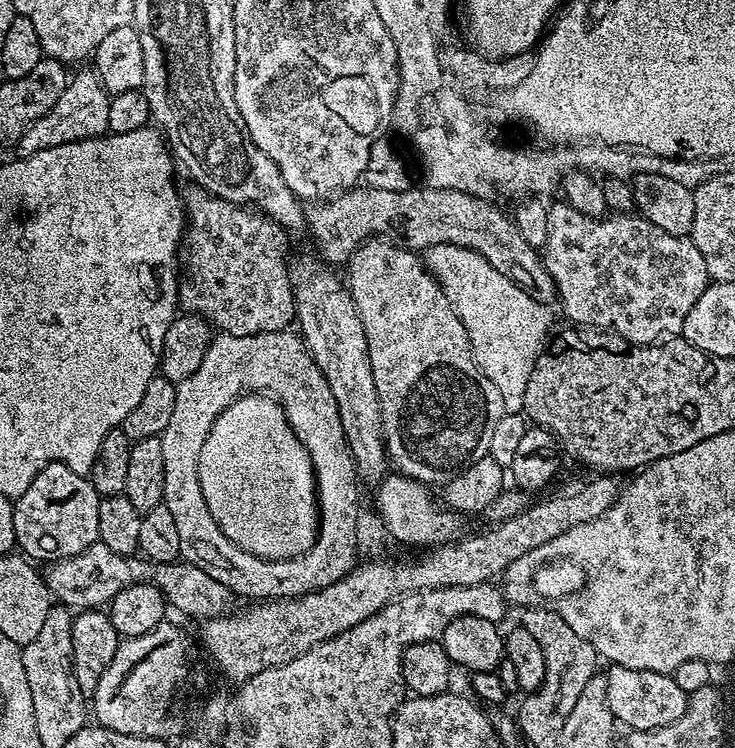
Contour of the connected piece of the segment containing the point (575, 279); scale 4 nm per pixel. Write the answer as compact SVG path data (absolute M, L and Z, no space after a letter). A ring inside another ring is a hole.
M567 202L556 204L548 212L548 233L544 236L544 248L542 247L542 259L544 269L550 274L550 278L556 287L556 296L560 308L576 324L589 324L592 328L601 328L604 332L613 332L616 336L621 336L627 343L632 346L647 346L663 341L665 338L676 338L683 333L686 314L690 314L694 302L702 298L702 294L707 290L710 277L706 270L706 258L698 251L698 246L694 246L691 238L686 236L675 236L666 234L654 222L650 222L644 216L639 214L605 214L598 217L587 217L586 214L579 213L578 210L572 209Z

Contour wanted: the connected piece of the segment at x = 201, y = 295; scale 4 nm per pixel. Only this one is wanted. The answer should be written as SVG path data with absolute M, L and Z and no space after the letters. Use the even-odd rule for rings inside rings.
M188 186L188 189L183 189L182 199L184 202L184 215L186 217L186 227L184 230L184 234L182 237L182 267L178 272L178 304L181 309L185 313L195 314L197 316L202 317L204 320L208 321L209 325L213 329L219 330L221 333L230 335L230 336L253 336L254 334L258 334L259 332L283 332L285 329L289 327L296 319L296 299L294 298L294 294L292 293L292 277L290 275L290 264L289 261L284 261L284 236L286 236L285 229L281 228L279 224L276 223L275 220L271 220L269 216L265 216L263 212L257 210L252 206L245 206L242 204L235 204L234 202L226 202L222 198L218 198L217 196L211 196L207 190L204 188L198 188L195 186Z

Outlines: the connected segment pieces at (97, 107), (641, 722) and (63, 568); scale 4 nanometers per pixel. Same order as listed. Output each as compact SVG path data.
M92 70L80 72L77 76L75 73L69 79L66 90L62 90L62 98L58 98L51 110L38 118L38 122L34 122L30 130L26 130L26 134L22 134L18 145L19 155L26 157L55 144L84 140L88 136L103 136L108 132L109 122L110 93L99 76Z
M611 665L603 673L606 678L606 702L610 702L613 720L633 732L658 730L678 722L688 709L688 697L672 674L654 670L630 670L630 666Z
M91 544L82 554L74 554L65 560L57 560L46 572L48 590L61 605L71 610L100 610L112 603L113 598L131 584L153 583L164 593L165 601L172 604L184 616L193 616L197 622L213 620L215 616L226 616L233 611L234 593L222 582L214 582L206 570L187 562L153 564L139 555L114 554L110 546Z

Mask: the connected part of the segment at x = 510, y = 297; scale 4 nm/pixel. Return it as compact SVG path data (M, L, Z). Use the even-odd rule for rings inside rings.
M433 244L426 252L426 263L432 276L442 286L446 298L454 306L458 318L462 318L462 326L466 326L466 334L472 343L472 352L476 356L478 366L494 387L498 394L502 394L502 406L505 413L524 410L524 395L526 394L526 382L530 382L530 370L534 370L534 362L544 351L548 333L548 311L545 305L536 300L528 299L526 293L510 278L498 274L486 258L482 258L469 248L463 248L457 244Z

